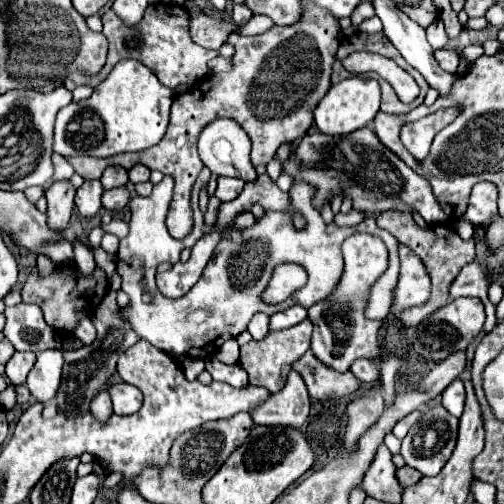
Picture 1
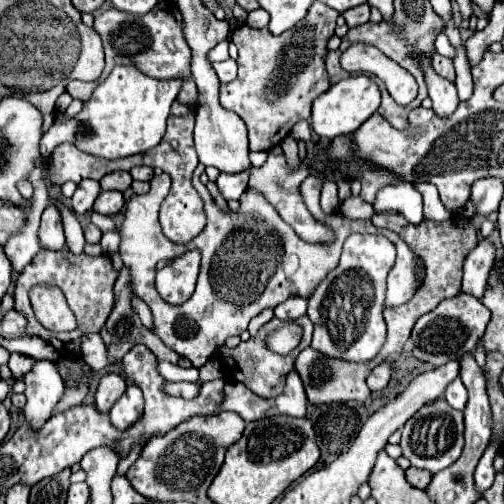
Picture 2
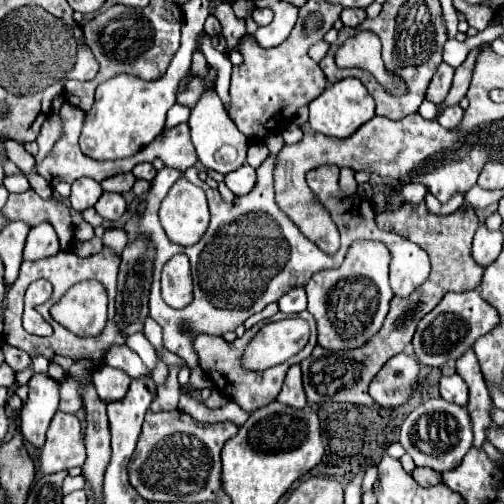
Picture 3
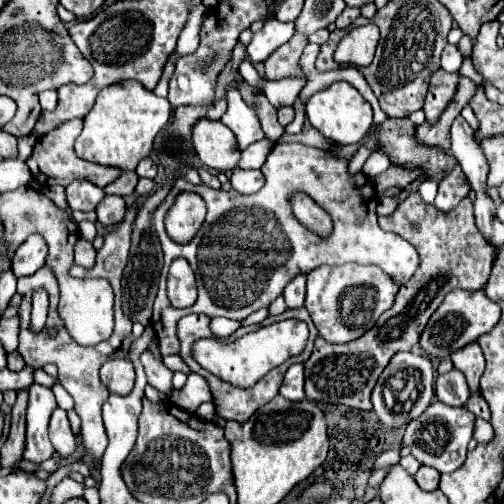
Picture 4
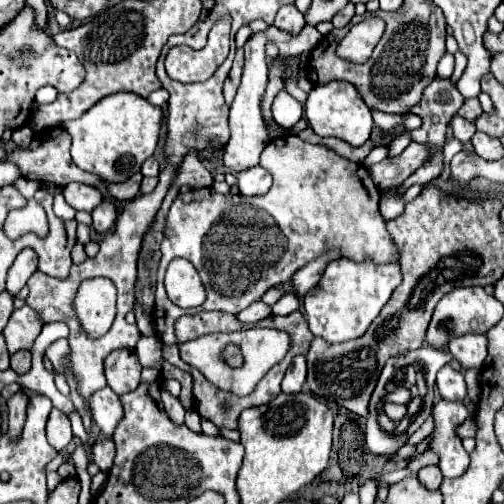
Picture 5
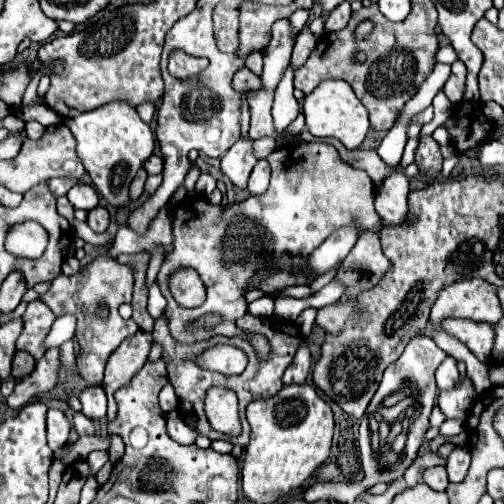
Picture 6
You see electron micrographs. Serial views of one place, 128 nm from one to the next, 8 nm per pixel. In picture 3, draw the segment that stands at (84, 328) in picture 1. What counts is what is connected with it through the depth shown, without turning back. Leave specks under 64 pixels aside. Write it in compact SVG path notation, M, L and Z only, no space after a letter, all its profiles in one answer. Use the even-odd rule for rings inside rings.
M112 346L106 356L104 356L106 364L112 364L120 370L124 370L126 374L130 374L130 378L144 378L150 376L150 370L142 364L140 356L136 352L132 352L126 346Z

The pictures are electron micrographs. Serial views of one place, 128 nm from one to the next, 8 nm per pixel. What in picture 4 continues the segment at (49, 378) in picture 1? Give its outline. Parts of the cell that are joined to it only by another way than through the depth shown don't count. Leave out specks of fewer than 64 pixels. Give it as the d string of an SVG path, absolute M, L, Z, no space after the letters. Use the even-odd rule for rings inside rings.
M40 384L30 386L28 400L28 424L26 424L26 446L22 458L34 464L40 464L54 456L54 448L48 440L48 420L52 410L56 408L56 400L50 388Z

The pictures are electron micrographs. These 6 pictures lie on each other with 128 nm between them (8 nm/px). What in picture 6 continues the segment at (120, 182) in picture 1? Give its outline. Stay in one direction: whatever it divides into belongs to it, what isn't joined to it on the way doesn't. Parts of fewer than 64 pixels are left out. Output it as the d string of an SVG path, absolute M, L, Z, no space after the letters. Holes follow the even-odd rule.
M140 168L140 172L134 176L134 180L132 180L132 184L130 184L130 198L132 198L132 200L136 200L136 198L142 196L146 176L148 176L148 174L144 172L144 168Z

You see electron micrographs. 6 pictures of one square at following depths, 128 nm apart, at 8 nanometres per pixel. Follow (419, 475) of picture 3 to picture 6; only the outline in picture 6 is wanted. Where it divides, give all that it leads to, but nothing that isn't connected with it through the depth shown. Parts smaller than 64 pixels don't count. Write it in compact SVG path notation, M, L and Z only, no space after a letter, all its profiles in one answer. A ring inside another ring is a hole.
M442 466L428 468L428 470L424 472L424 482L426 482L432 490L438 490L438 492L446 490L446 486L448 486L448 474L446 474L446 468L442 468Z

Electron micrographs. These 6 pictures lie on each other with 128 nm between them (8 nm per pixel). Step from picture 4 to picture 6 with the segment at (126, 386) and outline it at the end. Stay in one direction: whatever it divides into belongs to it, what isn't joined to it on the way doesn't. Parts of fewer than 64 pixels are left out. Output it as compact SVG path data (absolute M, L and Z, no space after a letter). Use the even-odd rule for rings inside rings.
M138 330L134 336L124 340L120 348L110 356L104 372L104 382L102 382L102 388L106 390L108 398L108 421L114 420L117 413L114 392L120 386L128 384L132 376L140 370L140 364L144 364L148 358L150 346L152 346L152 336L148 332Z

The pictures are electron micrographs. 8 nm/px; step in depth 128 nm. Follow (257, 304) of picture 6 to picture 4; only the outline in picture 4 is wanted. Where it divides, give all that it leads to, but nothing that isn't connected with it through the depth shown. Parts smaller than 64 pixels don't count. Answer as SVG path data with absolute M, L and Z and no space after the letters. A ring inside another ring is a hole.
M214 318L212 320L212 332L220 338L226 338L228 334L232 334L236 328L242 326L242 322L236 322L236 320L226 320L226 318Z

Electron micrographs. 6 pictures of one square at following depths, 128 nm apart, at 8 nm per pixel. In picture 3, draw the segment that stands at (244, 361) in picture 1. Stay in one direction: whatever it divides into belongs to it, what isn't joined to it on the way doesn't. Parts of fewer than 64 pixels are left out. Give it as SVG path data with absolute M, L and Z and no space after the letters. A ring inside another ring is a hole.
M304 310L304 312L300 312L298 316L304 318L304 320L310 324L310 342L306 344L306 348L304 348L302 352L298 352L298 354L292 356L290 360L286 360L286 362L282 362L282 364L278 364L278 366L274 366L274 368L268 368L268 370L264 370L264 372L244 372L244 370L240 368L240 356L242 356L242 352L244 352L244 346L252 340L252 336L257 334L264 324L277 322L282 320L282 318L286 318L286 314L278 312L276 316L272 316L260 322L260 324L252 326L250 330L246 330L244 336L242 336L242 338L236 338L234 342L226 342L226 340L220 338L220 336L204 336L204 334L196 336L194 348L196 348L198 360L200 360L200 368L210 376L210 380L214 382L214 386L216 386L224 396L228 396L230 400L234 400L242 410L254 412L254 410L258 410L258 408L270 404L272 400L276 400L276 396L278 396L278 392L280 392L280 388L282 388L282 384L284 384L286 370L288 370L292 364L298 364L298 362L302 362L304 358L308 358L310 352L312 352L312 348L316 346L316 322L314 322L312 314L310 314L308 310Z

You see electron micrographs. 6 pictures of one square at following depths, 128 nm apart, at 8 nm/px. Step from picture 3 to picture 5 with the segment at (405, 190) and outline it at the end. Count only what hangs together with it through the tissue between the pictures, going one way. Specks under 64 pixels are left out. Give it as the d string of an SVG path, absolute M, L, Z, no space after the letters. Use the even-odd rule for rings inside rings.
M452 138L447 140L443 147L443 155L444 155L444 169L442 174L440 175L441 178L447 180L450 176L450 160L453 156L462 151L463 146L459 140L456 138Z

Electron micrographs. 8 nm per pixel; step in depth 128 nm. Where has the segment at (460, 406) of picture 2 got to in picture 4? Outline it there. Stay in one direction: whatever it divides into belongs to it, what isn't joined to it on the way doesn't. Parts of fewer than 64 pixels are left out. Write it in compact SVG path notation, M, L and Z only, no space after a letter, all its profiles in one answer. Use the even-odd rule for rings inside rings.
M450 370L446 374L440 374L434 390L436 390L438 400L442 400L448 406L464 406L466 400L470 398L466 378L458 370Z

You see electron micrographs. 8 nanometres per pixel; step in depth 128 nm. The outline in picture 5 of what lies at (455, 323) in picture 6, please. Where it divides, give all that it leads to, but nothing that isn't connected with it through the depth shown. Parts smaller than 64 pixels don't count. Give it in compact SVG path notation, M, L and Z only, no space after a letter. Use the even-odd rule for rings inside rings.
M464 334L464 336L456 336L448 342L448 350L454 354L454 358L462 364L464 370L468 368L482 368L484 358L486 358L486 346L488 346L488 338L486 334Z

